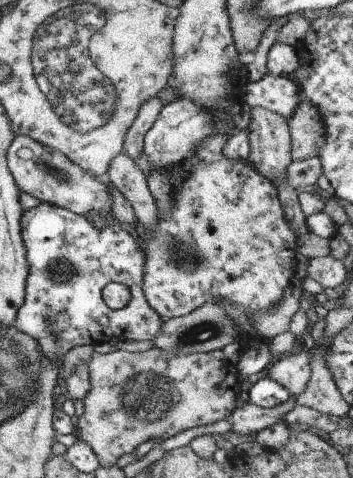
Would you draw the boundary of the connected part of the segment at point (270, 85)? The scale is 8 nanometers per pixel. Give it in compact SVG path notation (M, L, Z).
M265 75L257 82L246 82L242 85L242 102L250 107L261 107L288 119L298 102L295 83L288 77Z

